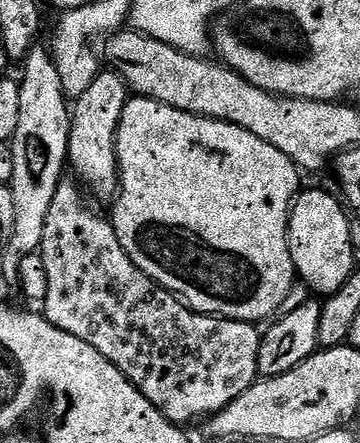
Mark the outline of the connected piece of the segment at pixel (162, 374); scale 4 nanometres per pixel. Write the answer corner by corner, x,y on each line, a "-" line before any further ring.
62,181
57,187
55,197
51,200
51,209
47,212
47,225
43,225
43,241
39,252
43,257
43,269
47,269
47,297
43,304
45,318
51,325
79,337
79,341
87,341
87,345
99,349
99,353
103,353
103,357
107,357
107,361
111,361
111,365
115,365
115,369
119,369
119,373
123,373
123,377
127,377
127,381
131,381
131,385
135,385
139,389
139,393
143,393
143,397
147,397
147,401
151,401
151,405
155,405
155,409
159,409
159,413
163,413
163,417
167,417
172,423
186,425
185,423
193,423
196,419
201,421
210,415
219,413
224,407
231,405
231,401
235,401
235,397
239,397
239,393
247,393
247,389
251,389
251,385
257,382
259,378
257,362
259,361
262,332
256,331
258,328
254,324
240,319
200,315
192,307
182,302
172,291
159,287
151,277
147,277
147,273
143,273
143,269
139,269
135,265
135,261
131,261
131,257
127,257
123,245
119,245
119,237
115,233
112,222
106,216
104,219
92,205
94,206
87,198
86,192
73,181
70,183

